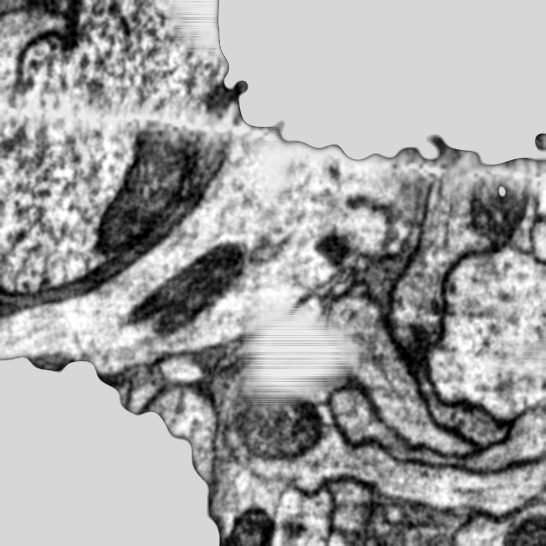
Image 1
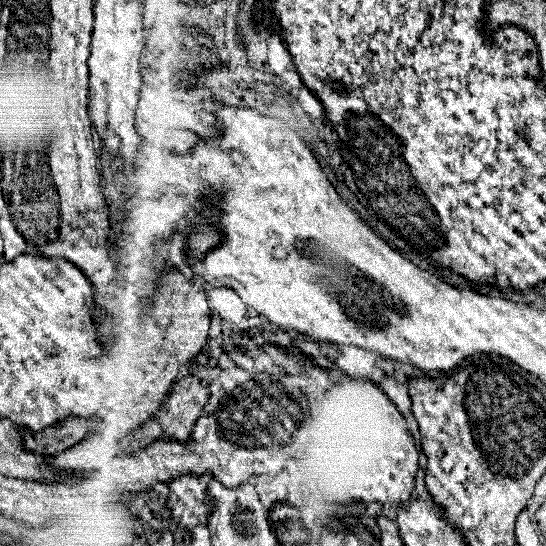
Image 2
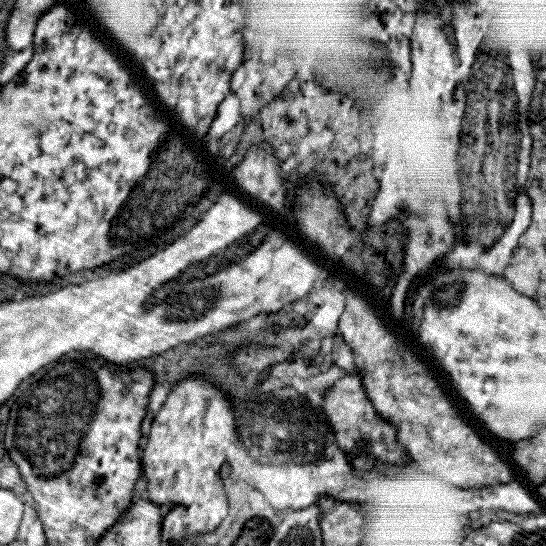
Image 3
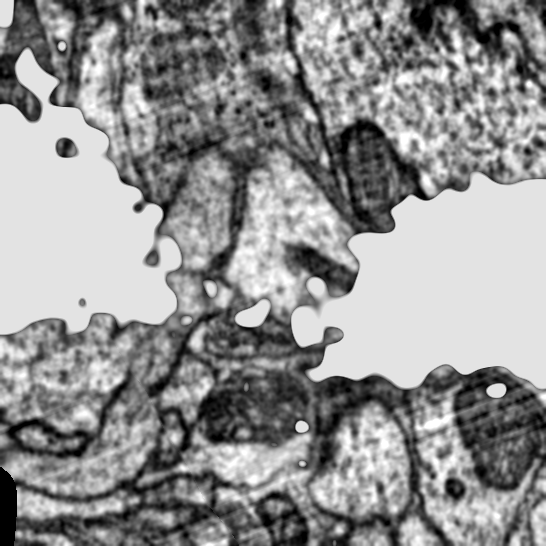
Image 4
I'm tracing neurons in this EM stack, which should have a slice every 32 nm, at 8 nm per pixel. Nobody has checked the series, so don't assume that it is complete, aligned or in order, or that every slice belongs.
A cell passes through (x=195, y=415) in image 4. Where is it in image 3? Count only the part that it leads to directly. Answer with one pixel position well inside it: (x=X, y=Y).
(x=348, y=412)

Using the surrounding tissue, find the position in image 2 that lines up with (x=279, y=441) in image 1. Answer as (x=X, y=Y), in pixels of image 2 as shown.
(x=256, y=433)

